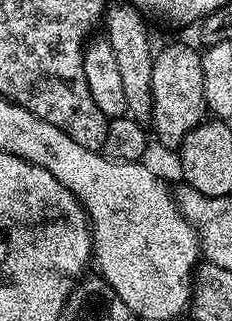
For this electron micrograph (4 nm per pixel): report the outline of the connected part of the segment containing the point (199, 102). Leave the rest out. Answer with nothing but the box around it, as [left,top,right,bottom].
[152,43,207,148]

